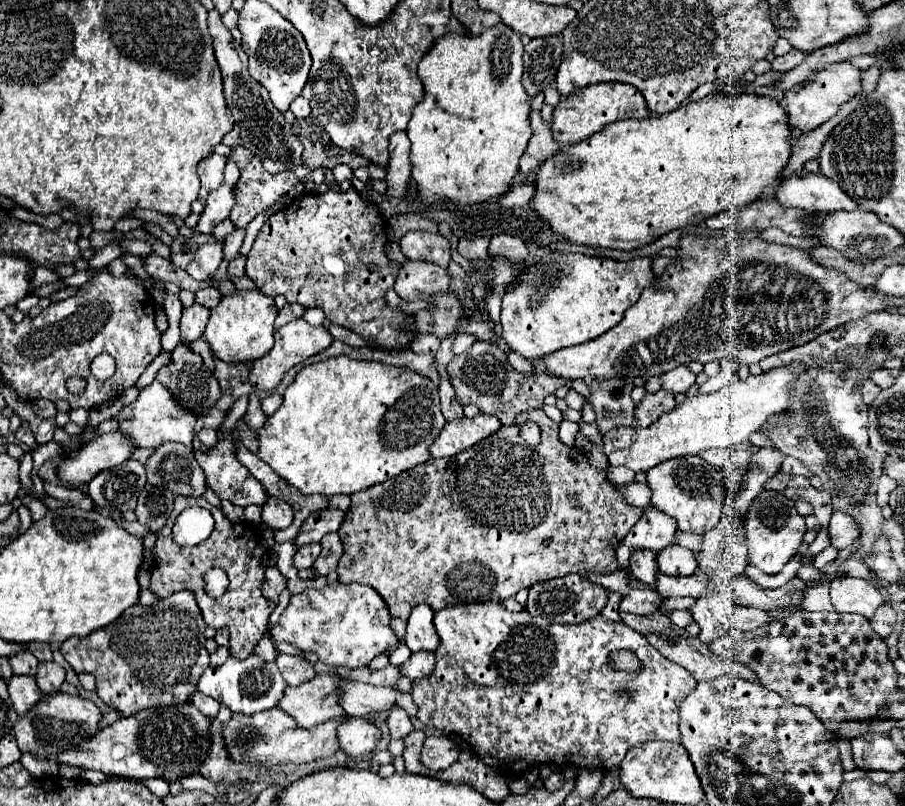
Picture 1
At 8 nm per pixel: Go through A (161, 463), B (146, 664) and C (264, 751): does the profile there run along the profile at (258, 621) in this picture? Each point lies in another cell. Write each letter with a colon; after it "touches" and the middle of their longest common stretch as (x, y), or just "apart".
A: touches (189, 495)
B: touches (196, 601)
C: apart

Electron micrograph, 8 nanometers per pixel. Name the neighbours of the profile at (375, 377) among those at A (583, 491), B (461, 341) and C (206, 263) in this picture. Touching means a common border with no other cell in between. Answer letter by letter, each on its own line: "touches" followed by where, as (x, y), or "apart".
A: touches (391, 478)
B: apart
C: apart

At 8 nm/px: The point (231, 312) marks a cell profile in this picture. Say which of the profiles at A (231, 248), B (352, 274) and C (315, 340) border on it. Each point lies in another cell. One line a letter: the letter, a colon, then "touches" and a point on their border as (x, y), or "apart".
A: apart
B: touches (264, 292)
C: touches (269, 351)

